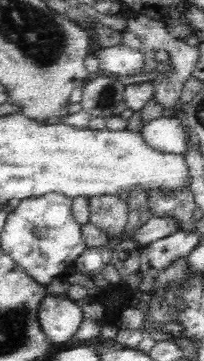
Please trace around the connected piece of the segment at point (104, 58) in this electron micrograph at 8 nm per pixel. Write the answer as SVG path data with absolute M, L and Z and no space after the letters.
M125 44L101 47L94 55L99 60L100 74L111 77L113 75L136 75L145 67L142 51Z

